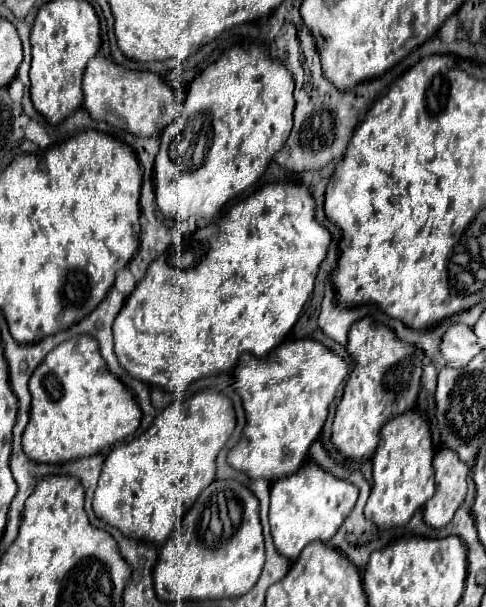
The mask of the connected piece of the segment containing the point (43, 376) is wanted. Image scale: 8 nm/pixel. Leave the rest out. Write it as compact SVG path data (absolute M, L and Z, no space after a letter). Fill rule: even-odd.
M81 334L53 348L33 372L29 380L29 392L33 396L33 402L29 412L31 420L23 434L23 452L35 462L55 464L93 456L133 434L141 422L141 410L135 396L109 372L105 360L101 358L97 340L89 334Z

